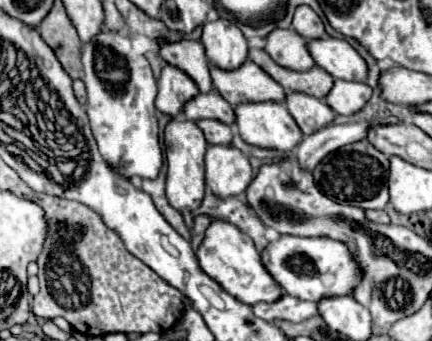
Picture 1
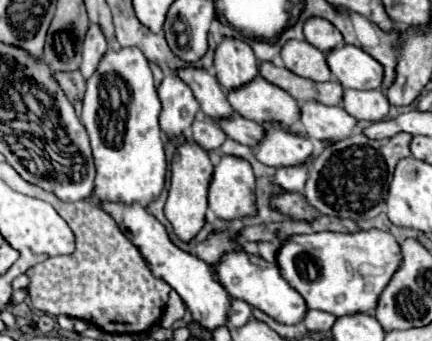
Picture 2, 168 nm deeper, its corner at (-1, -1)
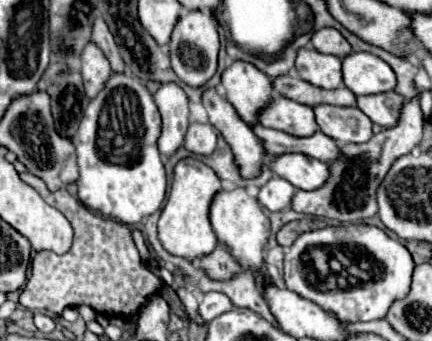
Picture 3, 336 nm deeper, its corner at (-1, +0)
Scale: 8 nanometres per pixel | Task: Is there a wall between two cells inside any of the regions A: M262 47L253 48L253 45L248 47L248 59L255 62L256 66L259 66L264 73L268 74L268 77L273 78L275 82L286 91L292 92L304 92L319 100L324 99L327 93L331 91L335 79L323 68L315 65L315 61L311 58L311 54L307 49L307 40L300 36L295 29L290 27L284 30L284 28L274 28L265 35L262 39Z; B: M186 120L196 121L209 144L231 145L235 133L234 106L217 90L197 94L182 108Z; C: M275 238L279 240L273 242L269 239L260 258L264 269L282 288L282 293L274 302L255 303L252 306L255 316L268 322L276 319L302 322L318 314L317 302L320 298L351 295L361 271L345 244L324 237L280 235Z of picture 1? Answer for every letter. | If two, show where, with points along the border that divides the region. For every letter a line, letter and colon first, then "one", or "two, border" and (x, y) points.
A: two, border (262, 46), (264, 51), (282, 67), (304, 70), (316, 65)
B: two, border (196, 121), (202, 118), (214, 118), (233, 126)
C: two, border (282, 291), (300, 299), (316, 303)

